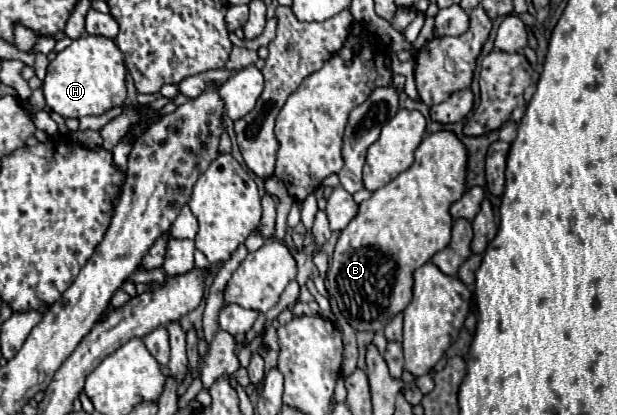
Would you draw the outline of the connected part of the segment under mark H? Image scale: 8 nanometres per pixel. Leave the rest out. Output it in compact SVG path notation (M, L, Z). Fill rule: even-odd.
M88 34L73 40L49 62L47 76L43 80L43 94L47 106L63 118L101 116L113 106L121 106L125 102L125 74L127 68L123 52L117 44L111 38Z

